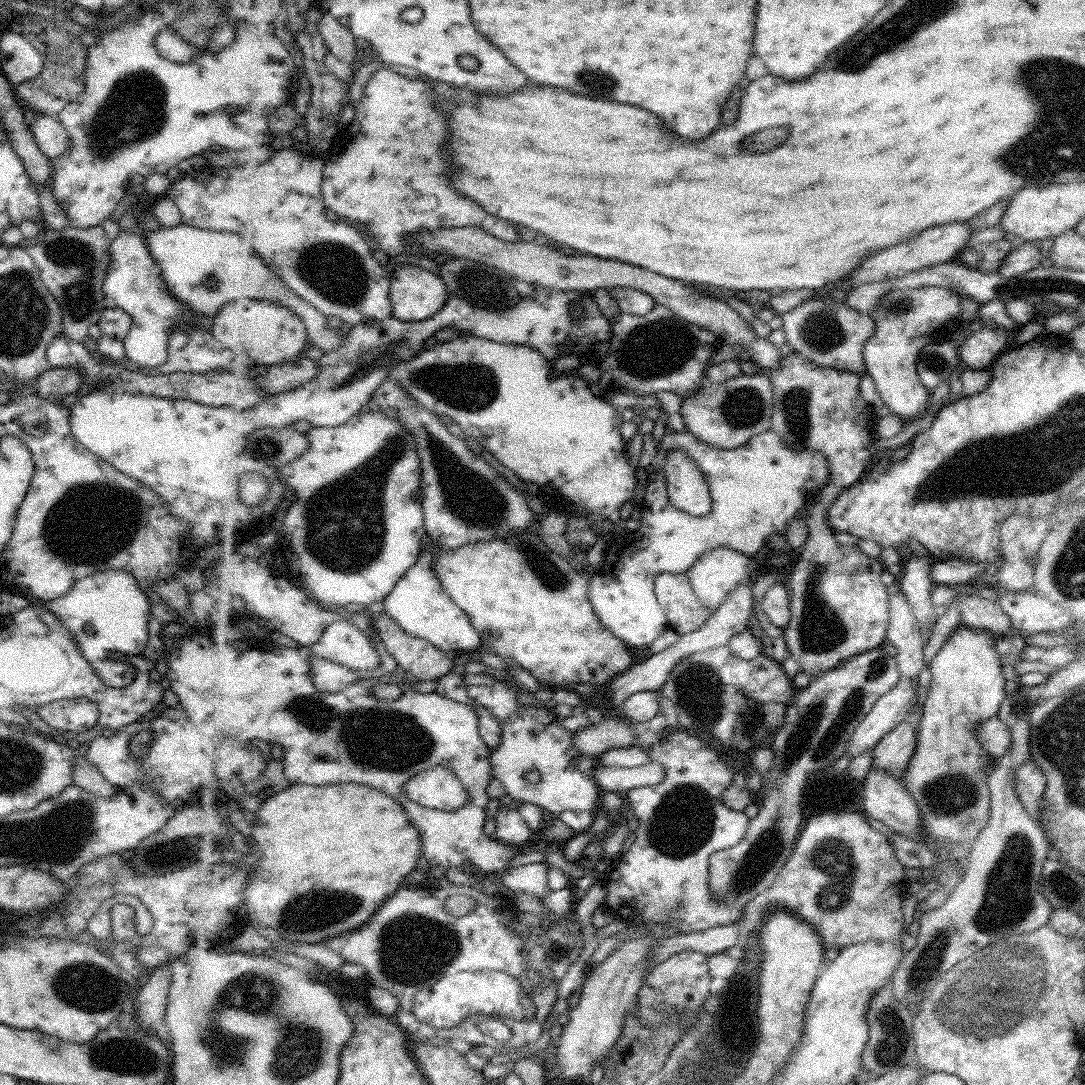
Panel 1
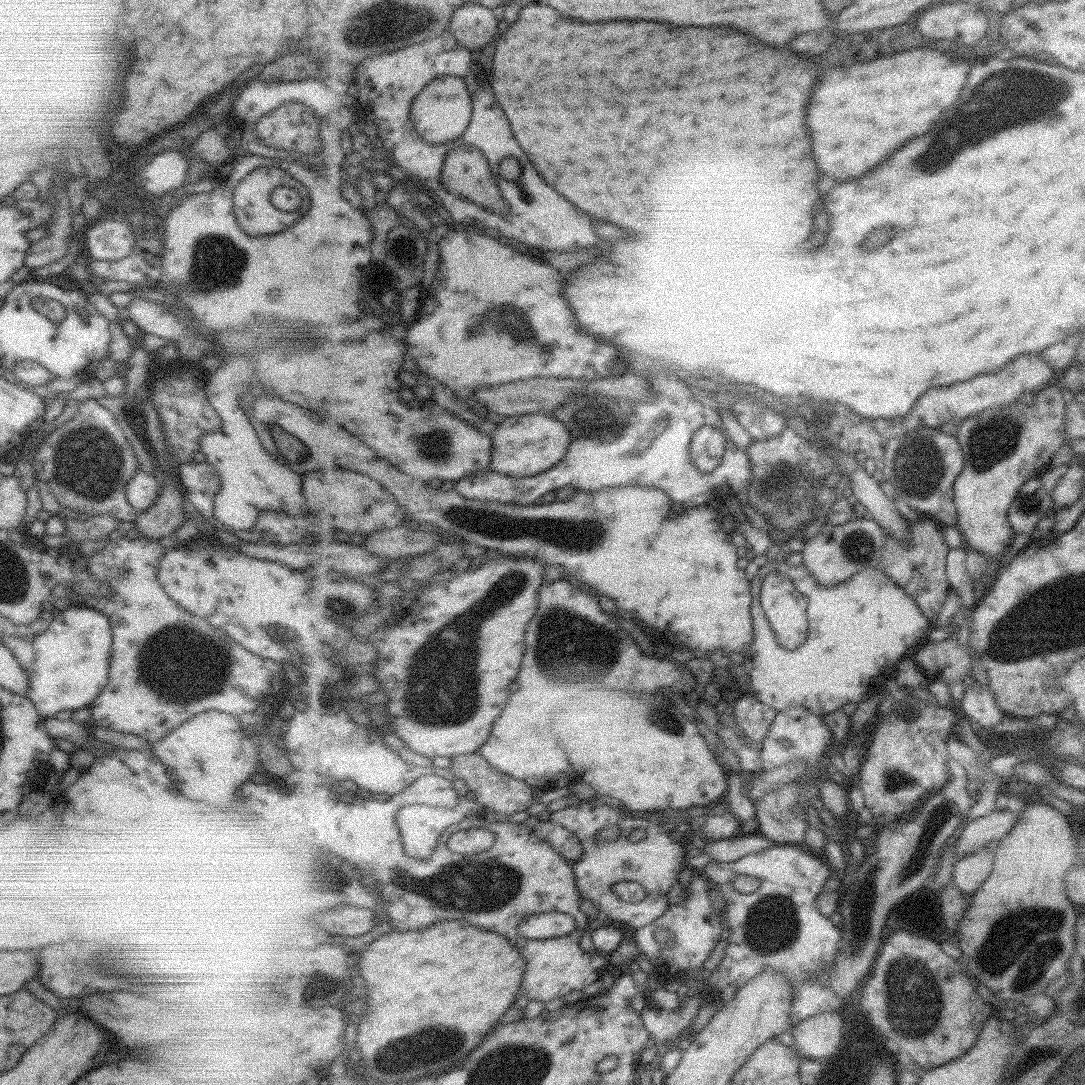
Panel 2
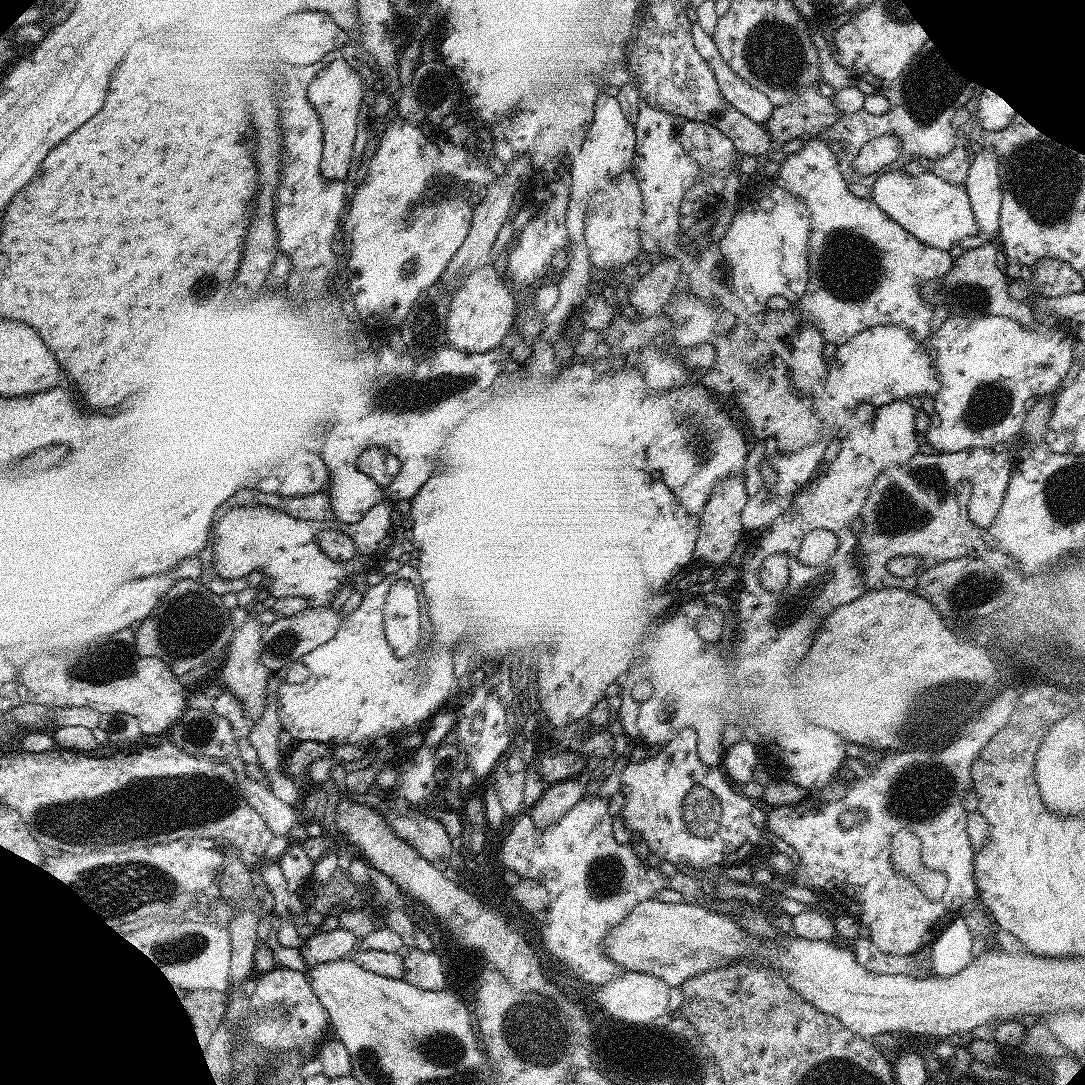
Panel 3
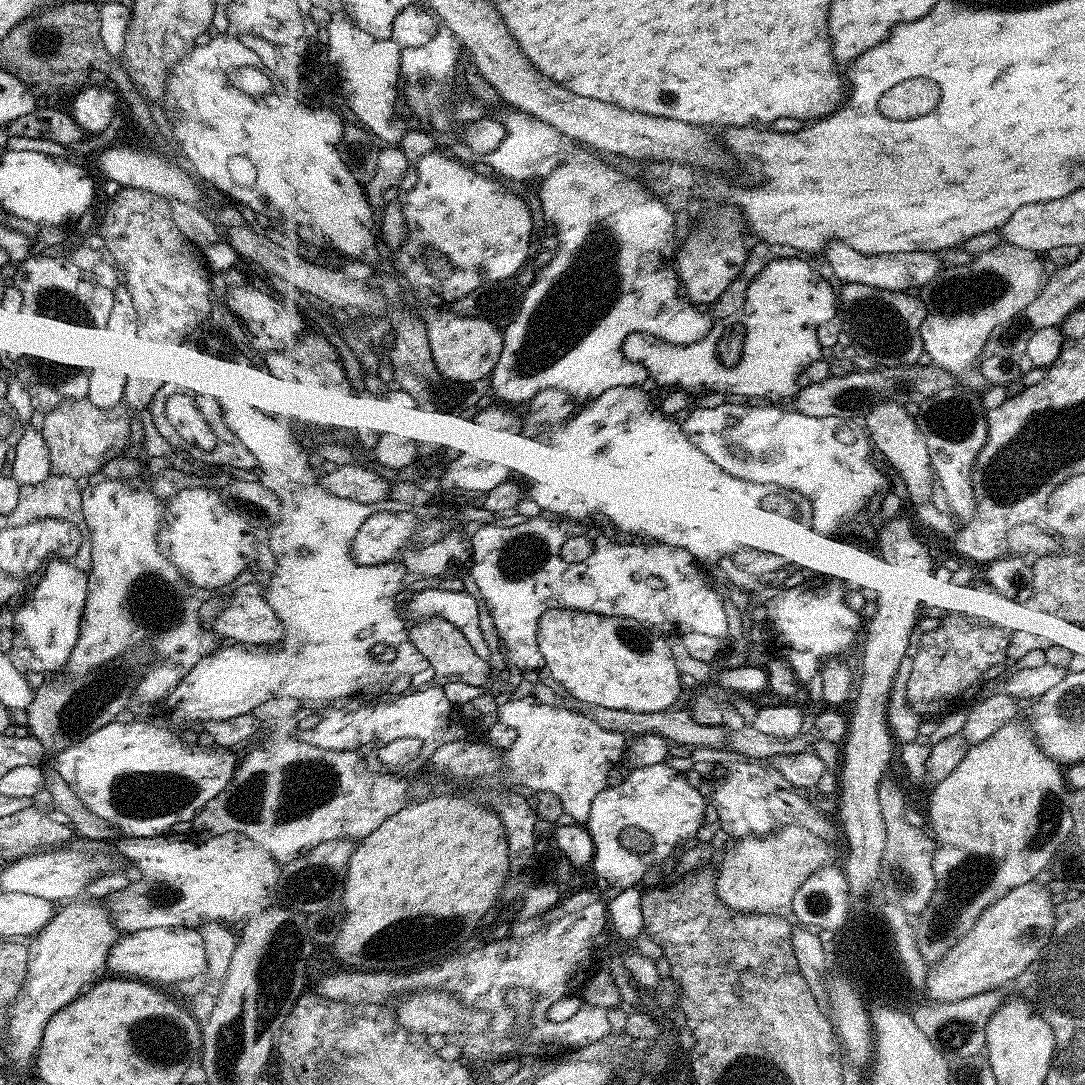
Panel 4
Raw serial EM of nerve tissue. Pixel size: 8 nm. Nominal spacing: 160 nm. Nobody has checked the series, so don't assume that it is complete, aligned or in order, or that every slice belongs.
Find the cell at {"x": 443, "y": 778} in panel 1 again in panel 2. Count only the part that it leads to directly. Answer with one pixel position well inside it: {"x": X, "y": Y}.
{"x": 539, "y": 926}

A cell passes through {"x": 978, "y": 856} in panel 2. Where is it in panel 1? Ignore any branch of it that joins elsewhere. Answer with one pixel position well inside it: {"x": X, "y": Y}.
{"x": 893, "y": 754}

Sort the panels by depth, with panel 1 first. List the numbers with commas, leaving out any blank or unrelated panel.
1, 2, 3, 4

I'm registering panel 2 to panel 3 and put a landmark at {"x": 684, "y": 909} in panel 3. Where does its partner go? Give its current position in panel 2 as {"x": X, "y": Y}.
{"x": 741, "y": 984}

